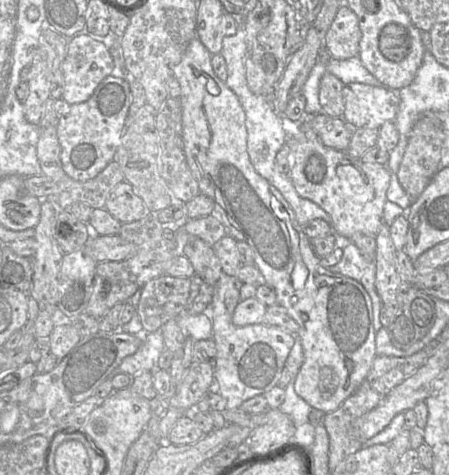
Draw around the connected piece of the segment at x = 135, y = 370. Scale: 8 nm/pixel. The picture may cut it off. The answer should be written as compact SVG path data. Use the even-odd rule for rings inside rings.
M135 312L131 320L121 326L121 330L137 335L142 343L134 354L123 359L107 379L113 379L120 373L128 373L135 377L146 371L153 373L155 369L158 369L158 359L165 349L161 328L154 332L146 332L143 329L138 313Z

